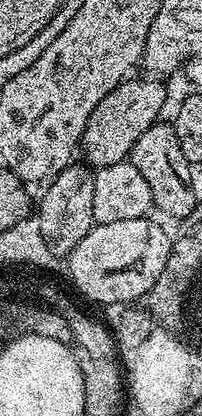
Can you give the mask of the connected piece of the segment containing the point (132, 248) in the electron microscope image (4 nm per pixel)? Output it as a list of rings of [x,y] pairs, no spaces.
[[[145,217],[134,220],[115,221],[109,224],[95,224],[90,229],[90,233],[86,233],[86,237],[82,237],[82,241],[78,241],[78,245],[72,252],[66,256],[66,271],[72,274],[72,283],[89,299],[92,303],[101,303],[101,305],[107,305],[110,303],[122,303],[127,305],[135,304],[137,301],[143,300],[147,296],[151,287],[157,281],[159,274],[162,273],[163,267],[167,263],[168,254],[172,249],[172,243],[170,242],[170,235],[167,235],[162,228],[156,223],[151,223],[151,218]]]

